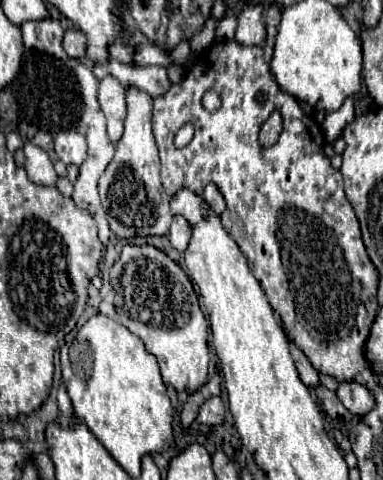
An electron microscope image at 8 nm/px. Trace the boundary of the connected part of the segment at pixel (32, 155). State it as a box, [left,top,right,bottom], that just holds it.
[25,141,57,185]

